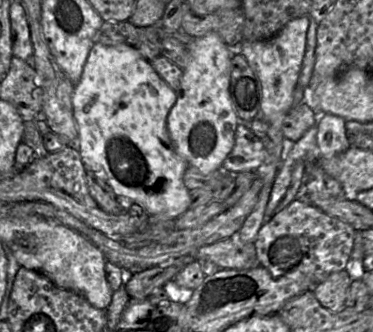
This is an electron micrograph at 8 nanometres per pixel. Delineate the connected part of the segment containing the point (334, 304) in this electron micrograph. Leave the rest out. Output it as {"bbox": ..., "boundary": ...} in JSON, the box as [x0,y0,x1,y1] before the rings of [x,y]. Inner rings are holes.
{"bbox":[313,269,351,312],"boundary":[[[350,269],[333,273],[314,286],[313,293],[324,308],[332,312],[338,312],[345,308],[345,300],[351,283]]]}

